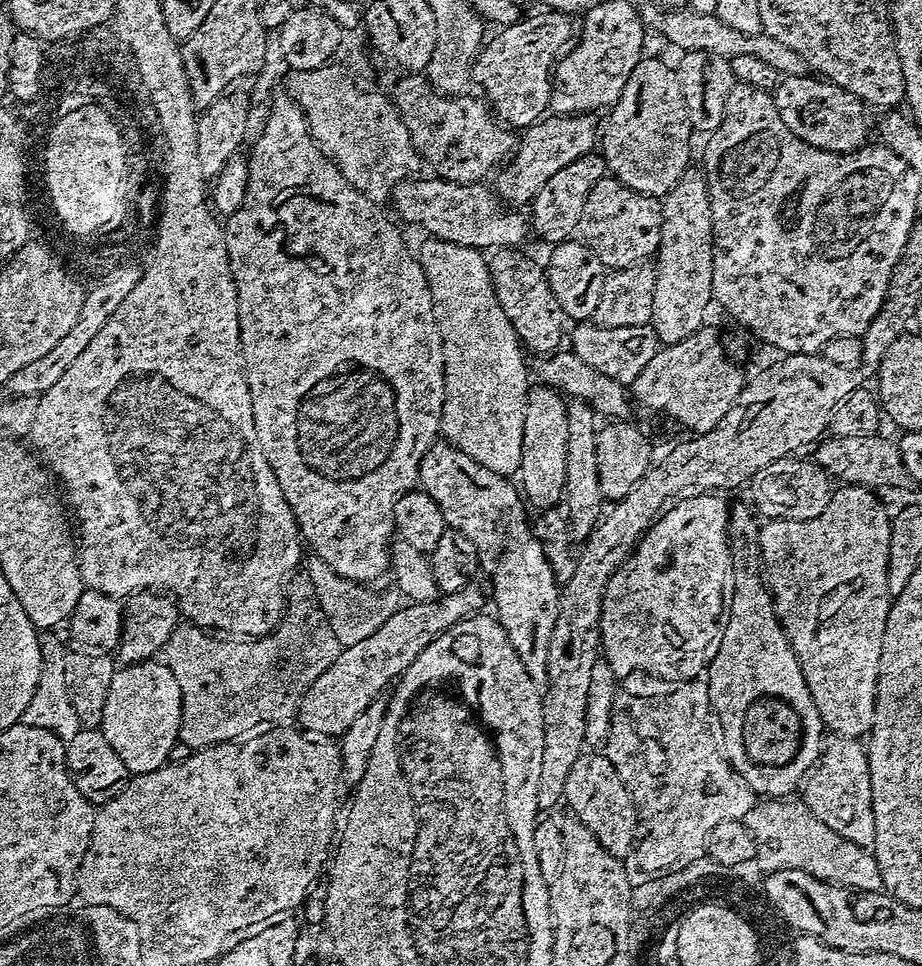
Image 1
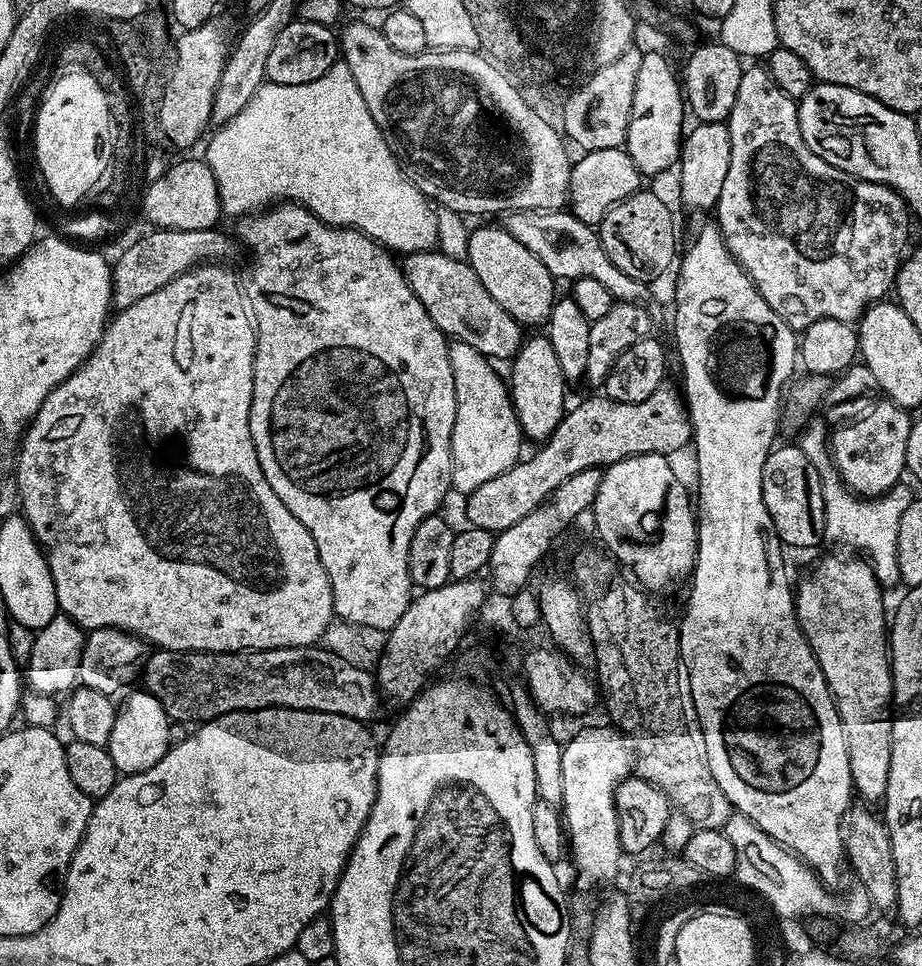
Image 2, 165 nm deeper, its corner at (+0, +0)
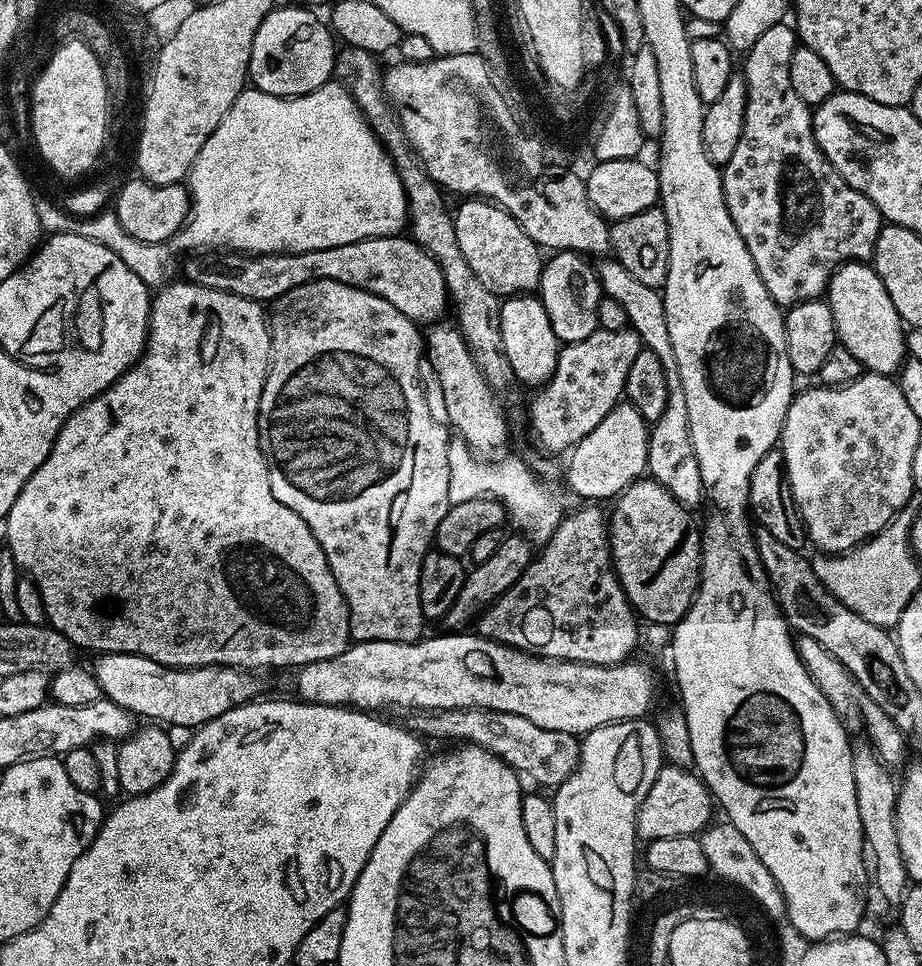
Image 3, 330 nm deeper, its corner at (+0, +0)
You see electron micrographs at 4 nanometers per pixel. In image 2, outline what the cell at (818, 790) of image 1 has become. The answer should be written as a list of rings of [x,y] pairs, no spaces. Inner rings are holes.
[[[853,803],[846,810],[844,820],[840,824],[842,838],[844,839],[844,855],[847,863],[856,871],[859,887],[870,894],[873,909],[895,909],[898,898],[898,882],[894,870],[894,854],[892,843],[888,837],[888,825],[883,823],[879,815],[874,816],[863,803]]]

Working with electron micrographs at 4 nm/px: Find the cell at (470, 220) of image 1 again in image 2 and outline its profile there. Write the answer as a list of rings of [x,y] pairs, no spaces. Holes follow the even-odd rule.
[[[522,210],[521,212],[509,212],[503,217],[502,227],[506,229],[546,270],[550,270],[553,278],[571,282],[578,278],[594,278],[610,290],[613,301],[630,302],[638,304],[647,301],[649,285],[638,278],[630,278],[630,274],[622,274],[614,262],[606,254],[606,250],[600,241],[599,231],[593,225],[582,222],[571,211],[557,210],[555,212],[543,212],[542,210]]]

